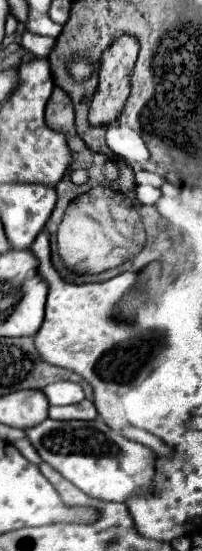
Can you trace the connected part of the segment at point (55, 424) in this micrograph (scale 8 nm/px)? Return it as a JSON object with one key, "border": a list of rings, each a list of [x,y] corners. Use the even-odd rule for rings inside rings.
{"border":[[[100,417],[94,419],[94,421],[44,419],[40,425],[28,427],[28,431],[24,429],[24,433],[26,433],[28,441],[34,445],[34,449],[38,451],[38,455],[42,457],[42,461],[52,465],[56,471],[62,473],[62,477],[66,477],[70,483],[74,483],[78,489],[82,489],[86,495],[90,495],[94,499],[124,503],[128,497],[144,491],[156,475],[156,469],[154,469],[154,463],[152,463],[156,459],[156,455],[148,447],[144,447],[140,443],[134,443],[134,441],[126,439],[124,435],[120,435],[118,431],[110,429]]]}

